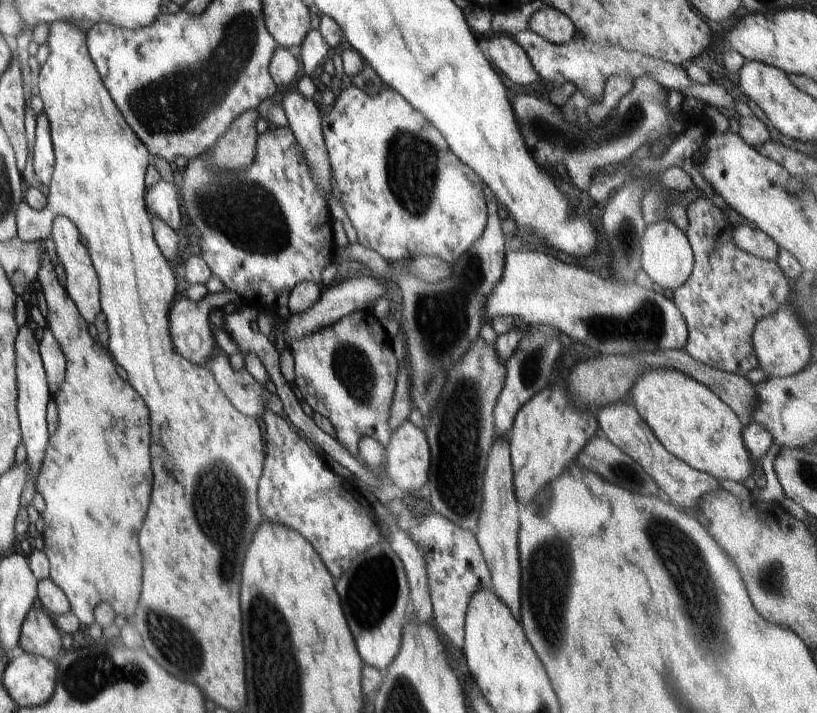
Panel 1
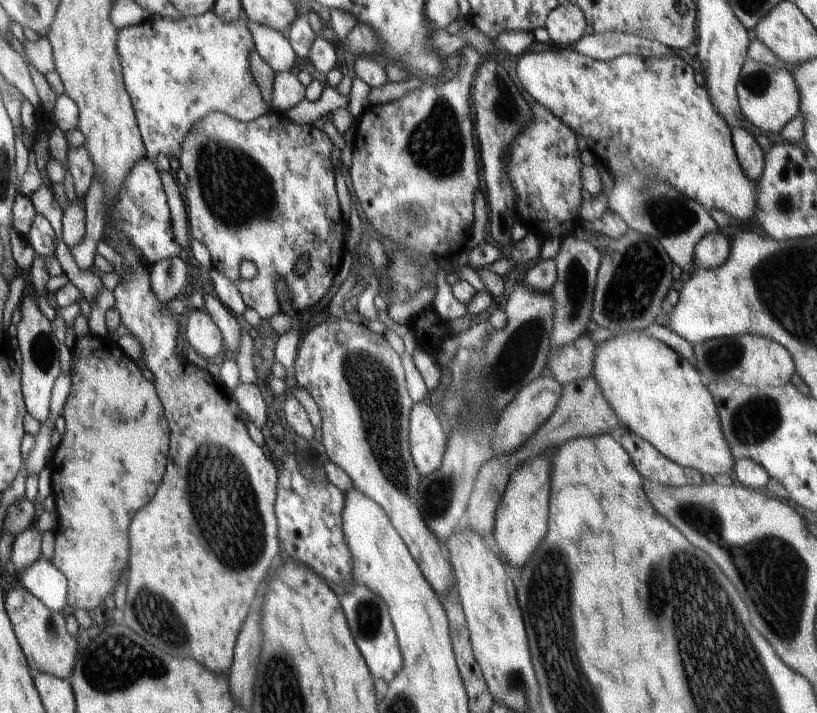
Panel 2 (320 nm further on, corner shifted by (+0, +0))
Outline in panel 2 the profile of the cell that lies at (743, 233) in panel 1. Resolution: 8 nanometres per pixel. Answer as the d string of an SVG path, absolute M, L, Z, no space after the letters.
M719 232L704 235L696 244L693 261L696 268L709 269L726 262L730 254L730 239Z

